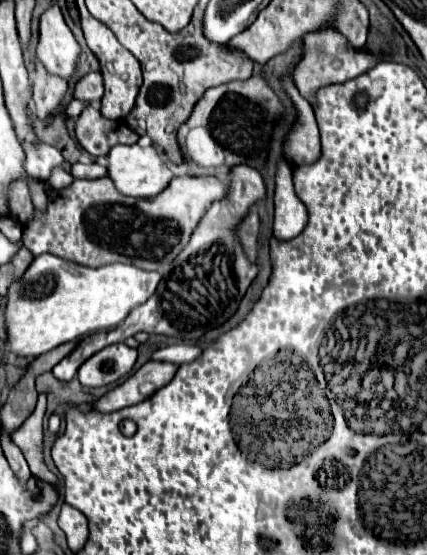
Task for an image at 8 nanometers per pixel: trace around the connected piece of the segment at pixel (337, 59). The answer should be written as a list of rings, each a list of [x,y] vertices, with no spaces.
[[[321,28],[317,32],[307,32],[303,36],[303,48],[305,48],[305,56],[293,70],[293,82],[307,100],[319,90],[319,86],[333,82],[347,82],[379,62],[375,54],[351,48],[345,36],[341,36],[341,32],[337,32],[335,28]]]

